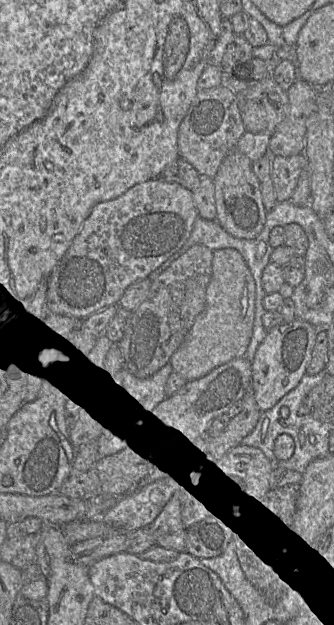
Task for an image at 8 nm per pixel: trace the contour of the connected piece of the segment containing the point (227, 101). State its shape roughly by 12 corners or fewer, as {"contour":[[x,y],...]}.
{"contour":[[197,91],[179,157],[214,178],[245,132],[237,95]]}

